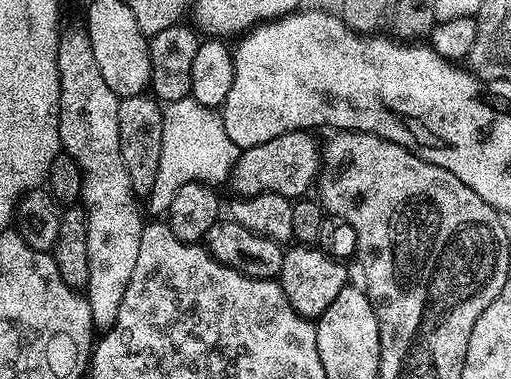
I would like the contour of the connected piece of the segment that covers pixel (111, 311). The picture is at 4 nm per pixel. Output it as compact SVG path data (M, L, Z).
M84 26L69 27L66 31L64 28L58 34L57 68L59 69L59 141L61 142L61 150L64 154L71 156L79 165L81 172L85 174L80 202L85 208L85 216L87 217L87 263L91 265L87 298L91 305L91 317L93 318L94 328L107 329L112 326L115 317L119 313L119 305L123 305L123 293L127 289L127 281L131 281L131 273L135 270L135 261L139 258L139 237L141 236L141 228L143 226L141 211L143 215L143 207L142 204L141 207L137 204L140 202L138 196L133 193L131 177L127 177L127 165L123 165L123 153L119 145L119 105L121 100L118 99L115 93L111 93L111 89L107 86L107 81L103 81L103 73L99 73L99 64L95 62L95 53L91 50L91 37Z

